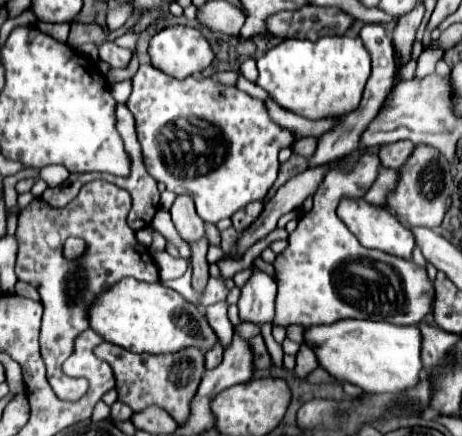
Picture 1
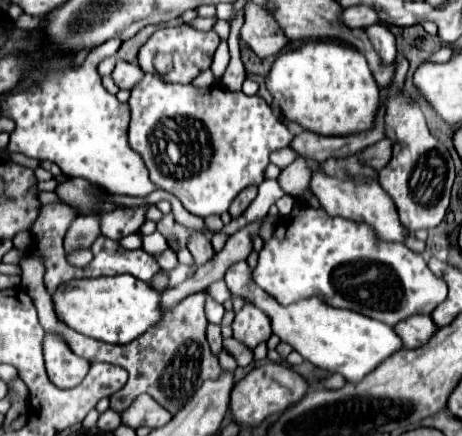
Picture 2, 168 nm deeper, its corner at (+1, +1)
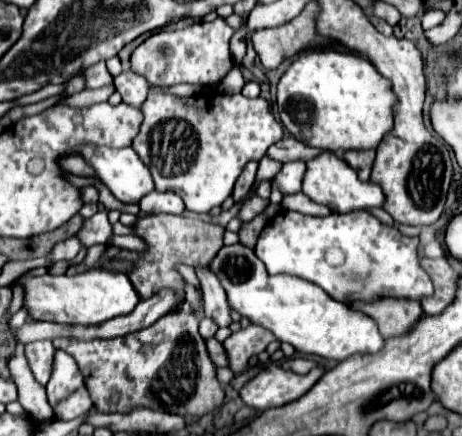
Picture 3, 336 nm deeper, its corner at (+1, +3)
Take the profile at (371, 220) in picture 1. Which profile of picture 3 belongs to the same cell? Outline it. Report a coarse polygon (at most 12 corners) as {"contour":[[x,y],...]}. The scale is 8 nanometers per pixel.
{"contour":[[332,152],[306,162],[302,192],[334,212],[382,206],[358,180]]}

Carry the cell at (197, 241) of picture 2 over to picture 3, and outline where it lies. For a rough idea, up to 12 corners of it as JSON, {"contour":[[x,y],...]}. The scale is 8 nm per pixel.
{"contour":[[210,268],[196,270],[204,314],[220,328],[230,326],[226,292]]}

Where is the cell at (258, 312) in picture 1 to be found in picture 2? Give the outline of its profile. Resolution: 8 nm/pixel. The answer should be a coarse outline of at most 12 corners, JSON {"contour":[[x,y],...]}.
{"contour":[[246,300],[234,338],[252,348],[272,336],[268,314]]}

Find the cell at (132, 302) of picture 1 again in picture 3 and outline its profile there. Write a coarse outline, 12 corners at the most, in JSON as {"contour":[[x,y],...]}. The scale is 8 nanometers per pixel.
{"contour":[[122,272],[20,276],[34,320],[98,324],[140,302]]}

